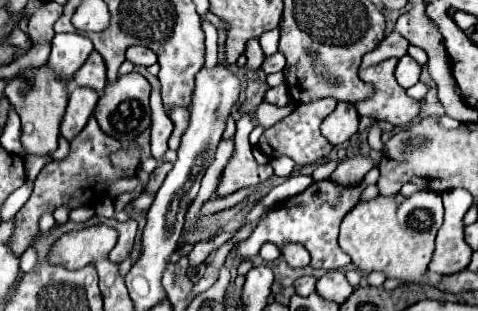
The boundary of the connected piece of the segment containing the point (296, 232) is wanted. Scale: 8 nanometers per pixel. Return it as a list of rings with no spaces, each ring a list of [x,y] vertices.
[[[319,180],[313,182],[307,190],[303,190],[297,196],[291,196],[285,202],[279,202],[275,208],[271,208],[257,224],[257,228],[251,232],[249,238],[237,242],[233,246],[231,256],[239,260],[253,260],[259,254],[259,248],[265,242],[273,242],[277,248],[283,250],[285,244],[301,244],[311,254],[311,266],[323,268],[323,270],[337,270],[347,264],[351,264],[351,258],[339,248],[337,236],[339,236],[339,224],[345,218],[347,212],[353,210],[353,206],[361,200],[363,186],[351,184],[341,186],[333,180]]]

